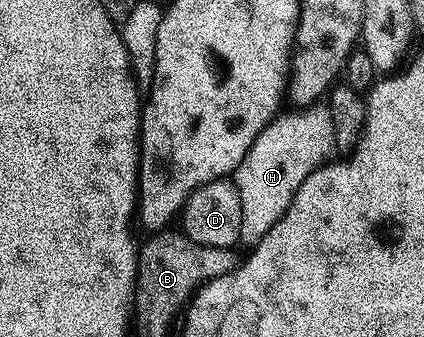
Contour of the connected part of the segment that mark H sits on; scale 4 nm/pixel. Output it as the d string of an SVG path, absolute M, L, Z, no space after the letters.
M313 105L291 113L293 115L277 114L264 126L234 172L238 201L242 203L240 237L245 244L256 244L274 229L291 205L294 193L298 193L302 181L329 162L331 155L328 154L333 154L336 145L334 121L327 106Z

